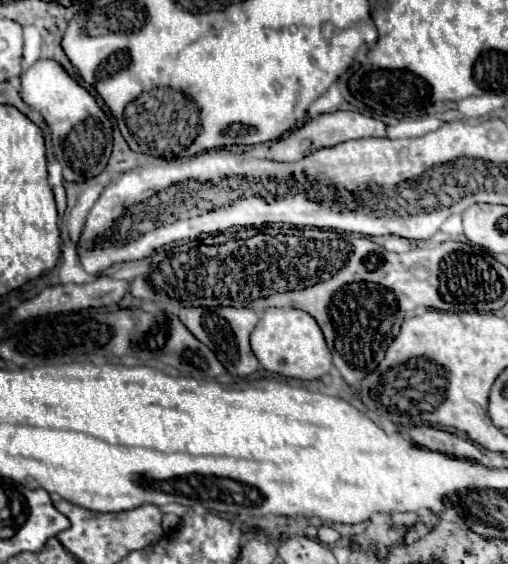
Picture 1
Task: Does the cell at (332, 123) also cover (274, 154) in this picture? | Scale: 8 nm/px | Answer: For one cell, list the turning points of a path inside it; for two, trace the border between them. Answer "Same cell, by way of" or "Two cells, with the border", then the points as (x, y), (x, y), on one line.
Same cell, by way of (295, 140)

